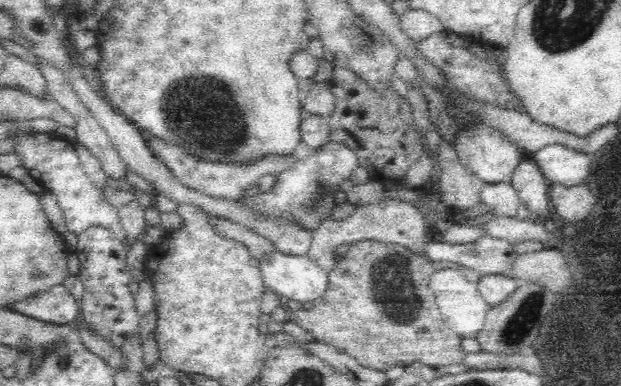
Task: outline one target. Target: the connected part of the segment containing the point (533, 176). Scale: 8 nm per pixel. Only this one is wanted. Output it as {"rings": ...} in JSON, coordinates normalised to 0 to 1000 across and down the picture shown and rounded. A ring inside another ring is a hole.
{"rings":[[[845,407],[845,417],[829,438],[823,459],[823,479],[829,484],[839,531],[845,531],[852,547],[868,552],[871,562],[881,562],[884,484],[852,407]]]}

